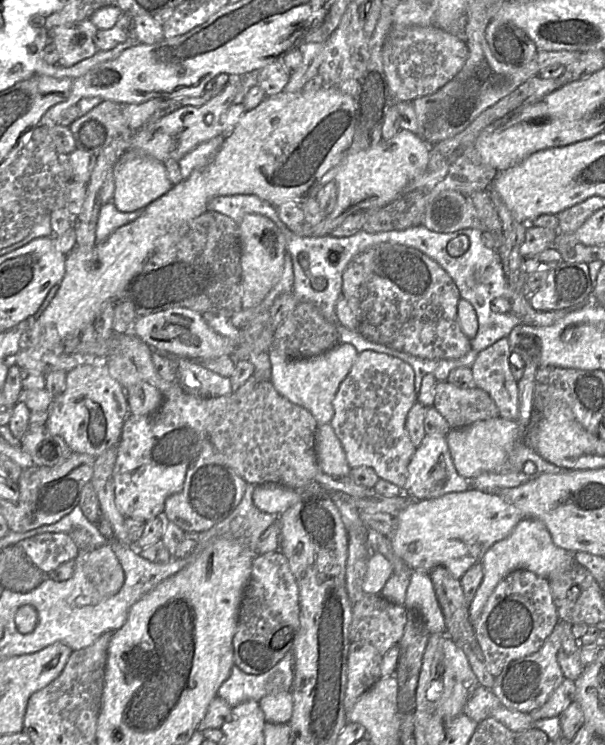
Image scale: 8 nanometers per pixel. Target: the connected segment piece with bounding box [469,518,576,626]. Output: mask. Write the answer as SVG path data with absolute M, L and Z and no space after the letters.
M534 518L522 519L503 540L489 548L483 558L483 580L469 605L469 619L474 626L490 595L508 574L515 570L528 570L546 579L559 575L576 565L574 553L557 546L543 522Z

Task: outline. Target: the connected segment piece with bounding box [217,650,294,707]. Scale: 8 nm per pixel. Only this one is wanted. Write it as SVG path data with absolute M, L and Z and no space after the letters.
M291 650L263 674L247 674L234 665L229 677L219 687L217 697L232 707L246 700L259 702L270 693L291 691L293 680L294 656Z

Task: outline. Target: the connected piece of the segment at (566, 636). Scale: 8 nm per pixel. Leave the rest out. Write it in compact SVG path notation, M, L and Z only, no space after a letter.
M560 620L561 625L561 646L557 659L566 679L576 681L584 670L580 660L580 645L572 633L572 624Z

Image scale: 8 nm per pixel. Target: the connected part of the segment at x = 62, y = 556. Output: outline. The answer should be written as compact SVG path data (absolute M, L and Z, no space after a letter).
M46 532L37 534L16 544L22 548L33 563L47 574L61 564L75 561L79 548L68 533Z

